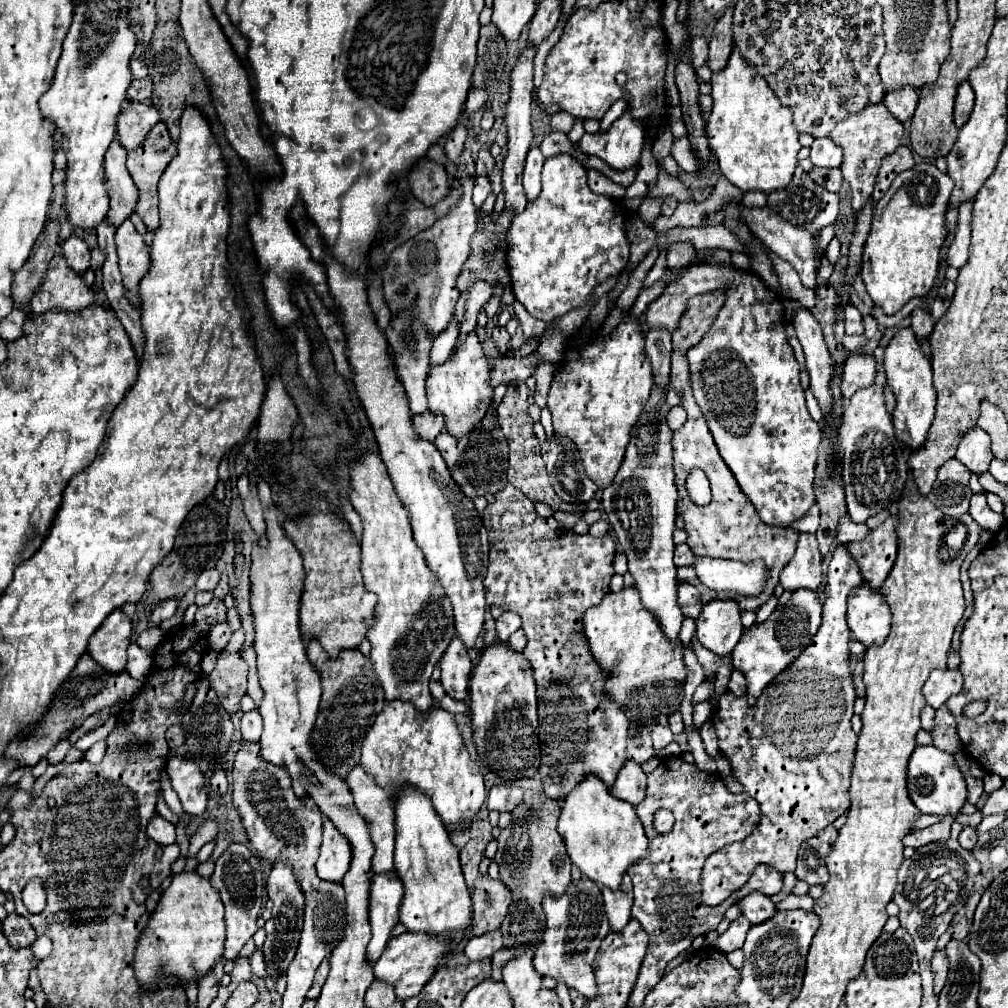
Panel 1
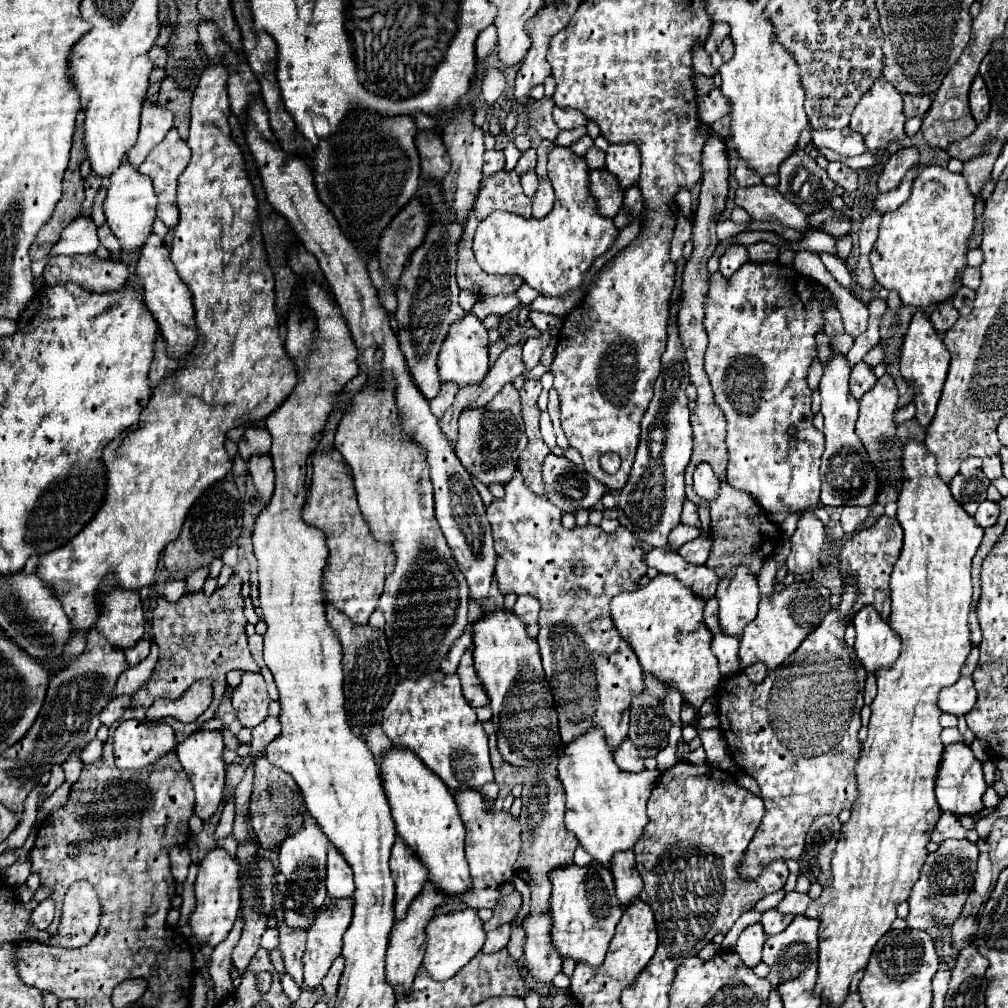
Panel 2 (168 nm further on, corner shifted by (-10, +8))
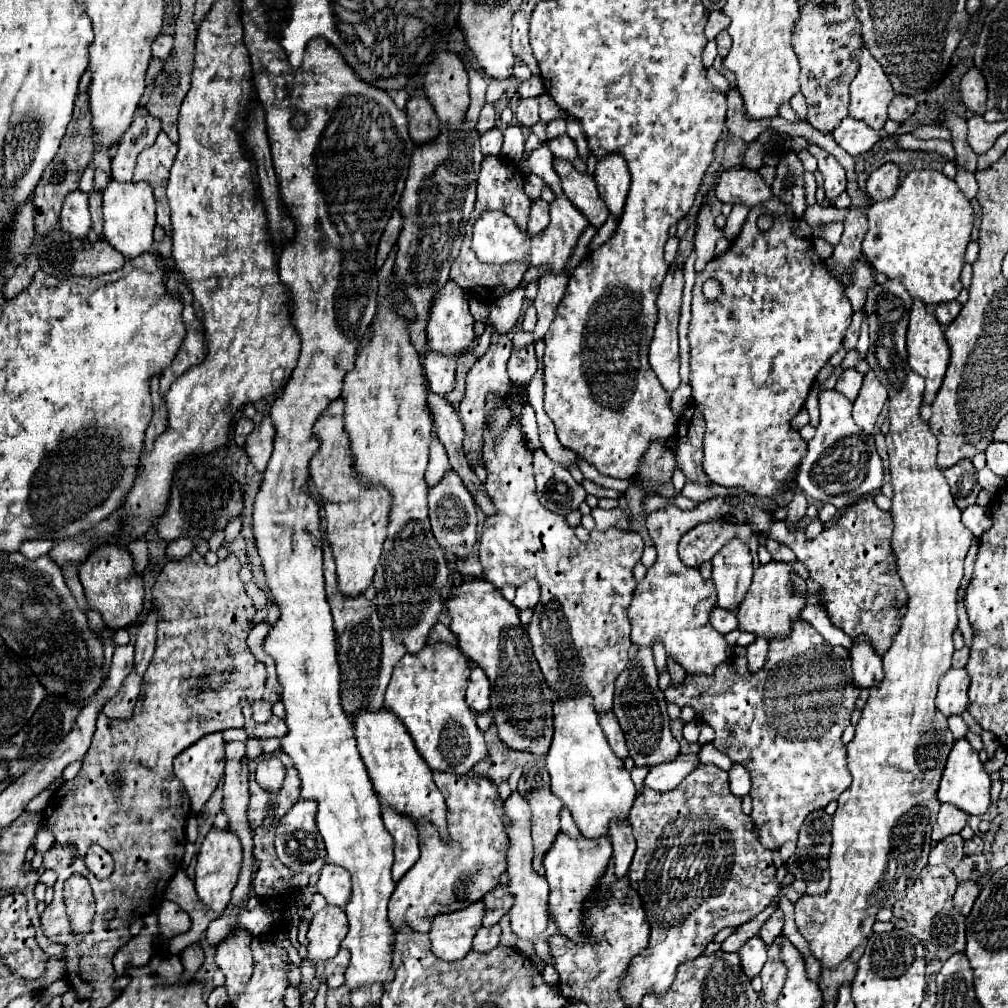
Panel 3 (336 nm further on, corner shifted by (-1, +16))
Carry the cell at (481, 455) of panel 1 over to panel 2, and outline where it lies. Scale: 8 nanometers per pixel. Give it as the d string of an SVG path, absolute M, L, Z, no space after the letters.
M504 386L486 406L466 408L458 420L460 434L454 448L462 466L484 484L506 484L516 472L518 452L526 446L524 420L520 412L520 394L514 386Z

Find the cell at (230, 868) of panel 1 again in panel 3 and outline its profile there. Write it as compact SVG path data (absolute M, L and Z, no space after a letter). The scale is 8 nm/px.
M235 928L216 948L215 962L225 972L225 984L229 998L239 994L253 972L251 958L251 934L243 928Z

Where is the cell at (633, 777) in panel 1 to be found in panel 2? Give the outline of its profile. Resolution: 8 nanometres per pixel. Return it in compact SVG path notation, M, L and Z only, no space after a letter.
M626 738L616 750L614 750L614 760L624 772L642 772L644 770L644 760L636 752L636 746Z

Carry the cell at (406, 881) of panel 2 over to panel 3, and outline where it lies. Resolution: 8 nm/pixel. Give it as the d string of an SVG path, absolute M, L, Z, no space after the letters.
M391 808L383 810L383 822L395 840L395 860L393 860L391 874L393 874L393 880L399 882L401 876L419 858L417 828L415 828L415 824L411 824L411 820L403 820L403 816L395 816L395 812L391 812Z

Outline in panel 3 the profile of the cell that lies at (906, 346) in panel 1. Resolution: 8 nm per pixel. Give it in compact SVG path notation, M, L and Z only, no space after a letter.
M915 300L913 302L911 316L909 316L909 328L907 328L907 360L909 360L909 368L913 368L913 372L917 372L919 376L925 378L923 404L931 404L933 398L935 398L935 394L937 394L937 390L939 390L939 384L941 384L941 380L945 376L947 364L949 364L949 346L945 342L943 328L935 320L935 314L921 300Z

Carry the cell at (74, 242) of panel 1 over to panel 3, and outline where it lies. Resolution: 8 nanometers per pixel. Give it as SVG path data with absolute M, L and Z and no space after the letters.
M81 190L71 192L61 208L61 230L71 238L85 238L91 230L91 214L87 194Z

